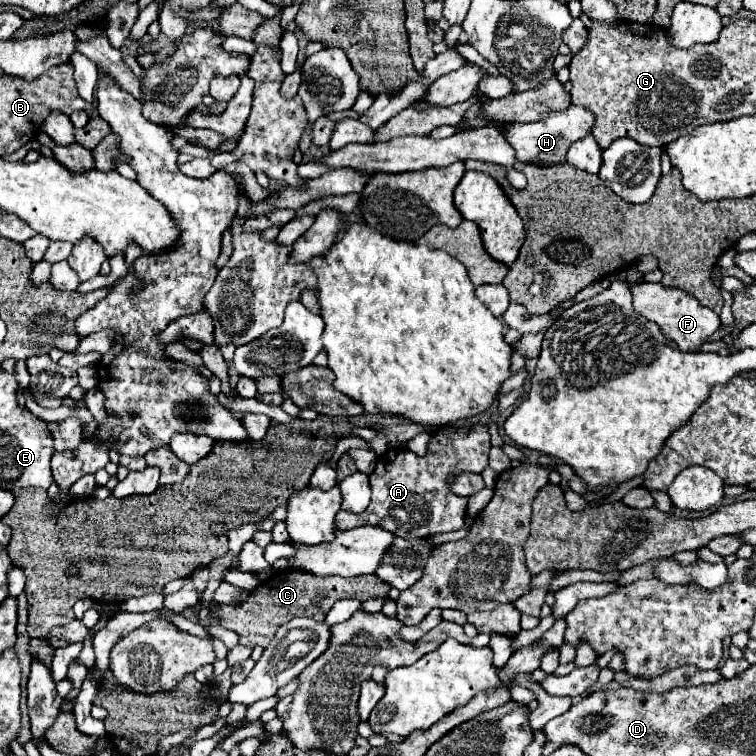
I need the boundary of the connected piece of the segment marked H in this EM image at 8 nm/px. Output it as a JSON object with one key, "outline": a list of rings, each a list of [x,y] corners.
{"outline":[[[571,104],[563,112],[547,112],[535,122],[527,124],[507,124],[503,130],[503,138],[513,146],[517,162],[523,164],[533,164],[539,168],[551,168],[551,166],[561,166],[565,164],[565,154],[569,146],[593,132],[595,126],[595,116],[591,110],[583,106]]]}

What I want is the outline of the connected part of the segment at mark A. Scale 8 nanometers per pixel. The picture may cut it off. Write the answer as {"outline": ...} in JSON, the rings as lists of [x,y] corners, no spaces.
{"outline":[[[469,422],[469,432],[461,432],[459,426],[449,426],[431,436],[427,454],[417,456],[409,450],[395,448],[377,458],[377,468],[371,474],[371,504],[365,512],[353,514],[339,510],[335,516],[337,530],[351,530],[357,526],[379,526],[389,516],[389,532],[401,538],[427,538],[435,532],[461,530],[465,526],[467,498],[453,494],[449,478],[461,472],[481,474],[487,468],[489,458],[489,430],[485,424]]]}

